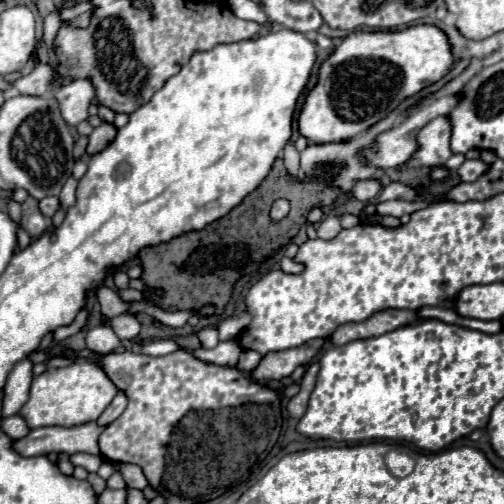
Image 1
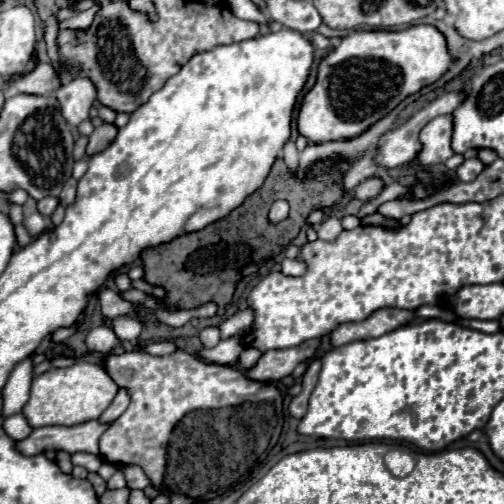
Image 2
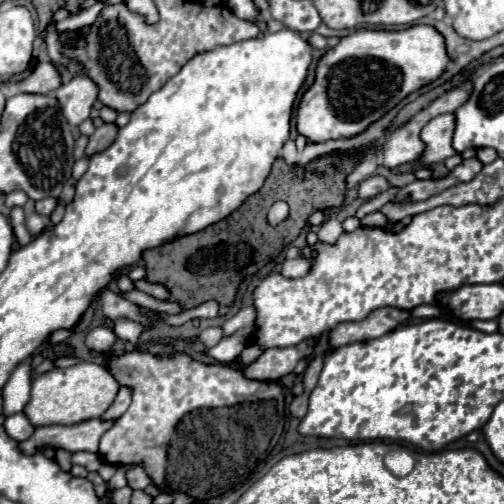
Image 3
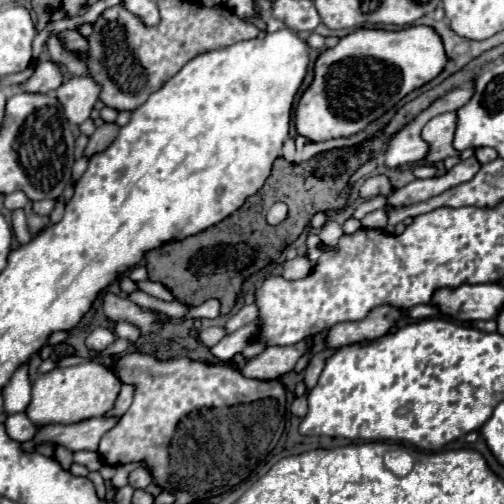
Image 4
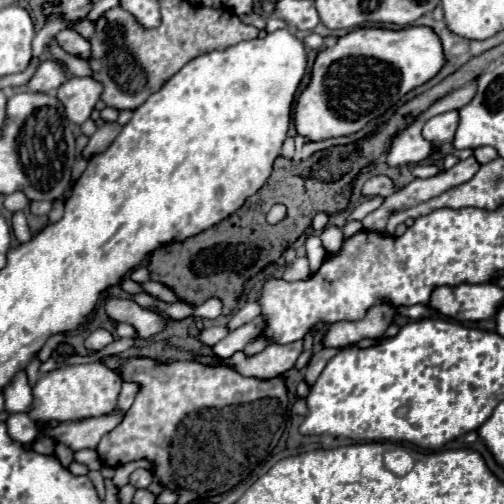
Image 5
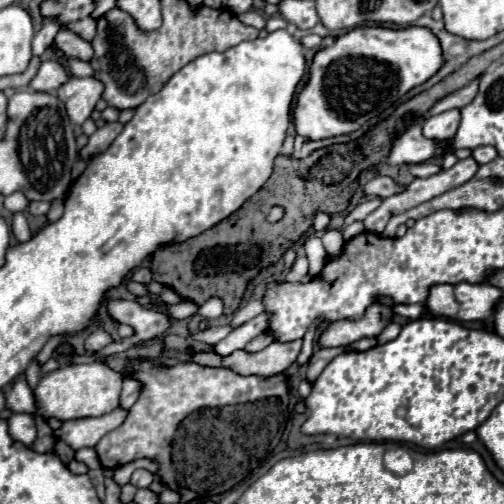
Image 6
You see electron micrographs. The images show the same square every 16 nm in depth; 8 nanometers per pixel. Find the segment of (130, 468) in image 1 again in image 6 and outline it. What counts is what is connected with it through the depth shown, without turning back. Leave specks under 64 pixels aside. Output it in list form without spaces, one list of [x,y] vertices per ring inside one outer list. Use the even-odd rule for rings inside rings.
[[[134,470],[134,474],[132,474],[132,478],[130,478],[130,482],[136,486],[136,488],[144,488],[144,486],[150,486],[150,482],[154,480],[154,474],[152,472],[148,472],[148,470]]]

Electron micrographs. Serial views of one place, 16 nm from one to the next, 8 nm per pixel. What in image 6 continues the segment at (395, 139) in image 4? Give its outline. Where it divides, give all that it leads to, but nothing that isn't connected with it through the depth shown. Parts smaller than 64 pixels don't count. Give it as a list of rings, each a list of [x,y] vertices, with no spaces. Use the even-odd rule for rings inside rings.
[[[420,124],[410,126],[400,138],[396,138],[394,148],[388,156],[390,164],[422,164],[436,156],[436,144],[420,132]]]

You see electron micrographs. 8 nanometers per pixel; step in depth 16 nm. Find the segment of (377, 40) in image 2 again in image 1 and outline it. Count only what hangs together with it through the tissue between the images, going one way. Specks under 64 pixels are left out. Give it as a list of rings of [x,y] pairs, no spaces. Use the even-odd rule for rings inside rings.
[[[418,24],[400,32],[352,32],[320,64],[318,82],[300,110],[298,130],[312,144],[350,140],[388,116],[404,98],[438,82],[452,64],[448,38],[436,26]]]

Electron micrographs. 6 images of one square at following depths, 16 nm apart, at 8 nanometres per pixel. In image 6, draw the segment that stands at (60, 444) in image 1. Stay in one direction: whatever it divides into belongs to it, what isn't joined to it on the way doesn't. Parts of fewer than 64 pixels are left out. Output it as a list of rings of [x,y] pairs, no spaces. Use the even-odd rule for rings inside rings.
[[[116,408],[110,414],[98,416],[98,418],[78,418],[68,420],[62,424],[62,428],[56,432],[56,436],[64,442],[68,442],[74,450],[80,450],[84,446],[94,446],[104,434],[112,432],[120,424],[124,424],[124,416],[128,416],[128,410]]]

